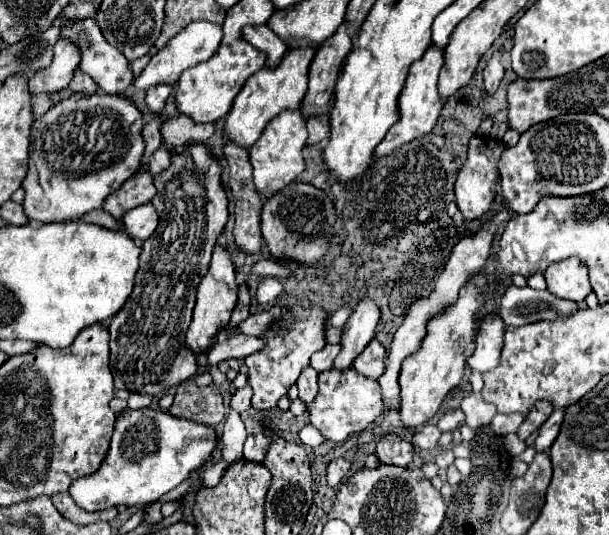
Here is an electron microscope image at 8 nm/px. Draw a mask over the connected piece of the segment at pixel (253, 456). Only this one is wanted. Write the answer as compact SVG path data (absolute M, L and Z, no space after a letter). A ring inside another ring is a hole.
M264 434L248 435L244 444L243 457L245 460L262 463L270 443L271 439Z

